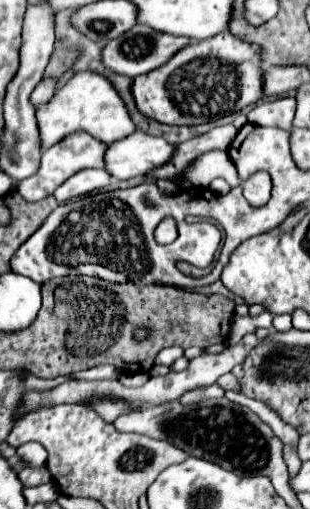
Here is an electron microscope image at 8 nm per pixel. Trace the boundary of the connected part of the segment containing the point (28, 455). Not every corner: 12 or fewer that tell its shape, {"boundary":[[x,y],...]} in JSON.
{"boundary":[[36,442],[20,446],[18,456],[26,466],[42,468],[46,450]]}

